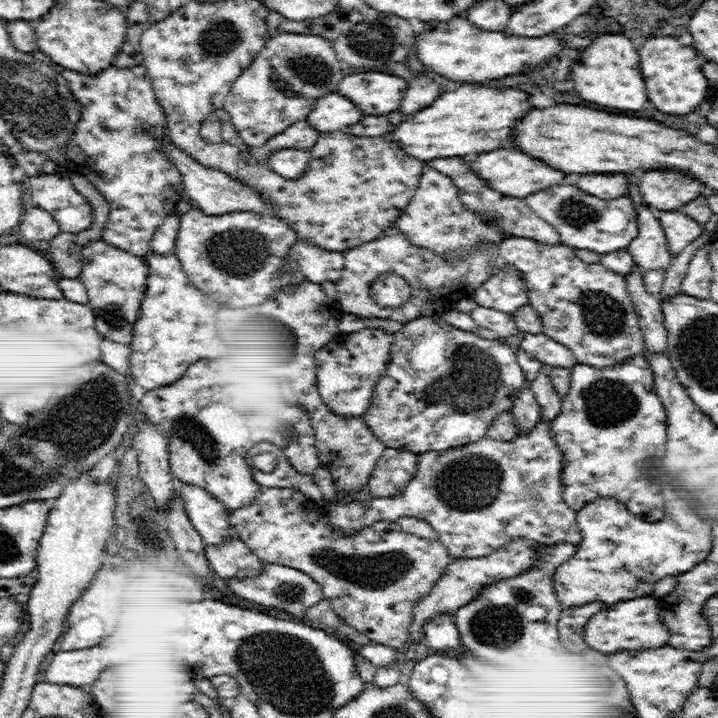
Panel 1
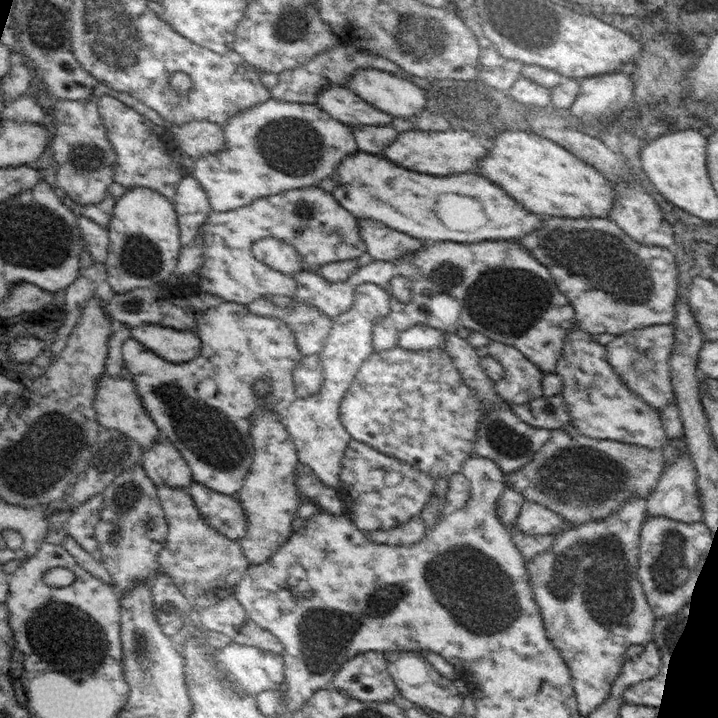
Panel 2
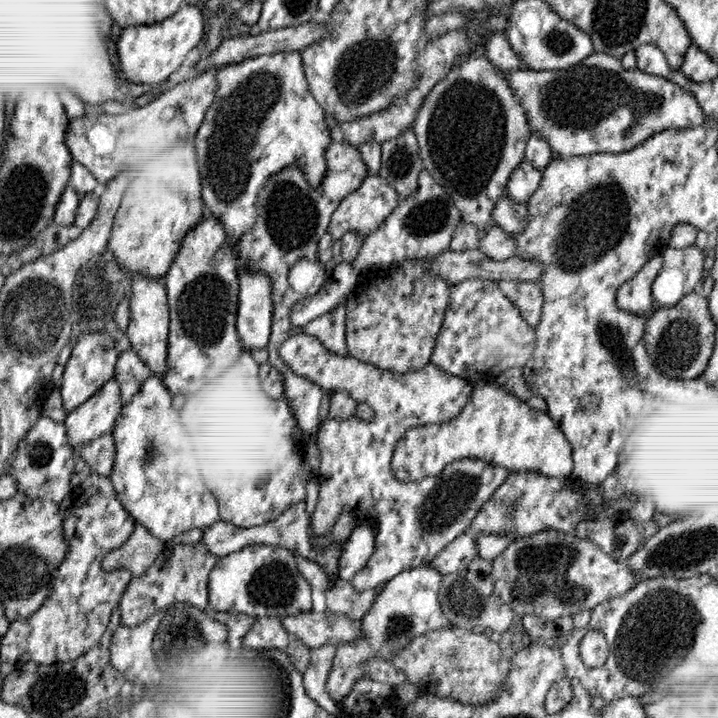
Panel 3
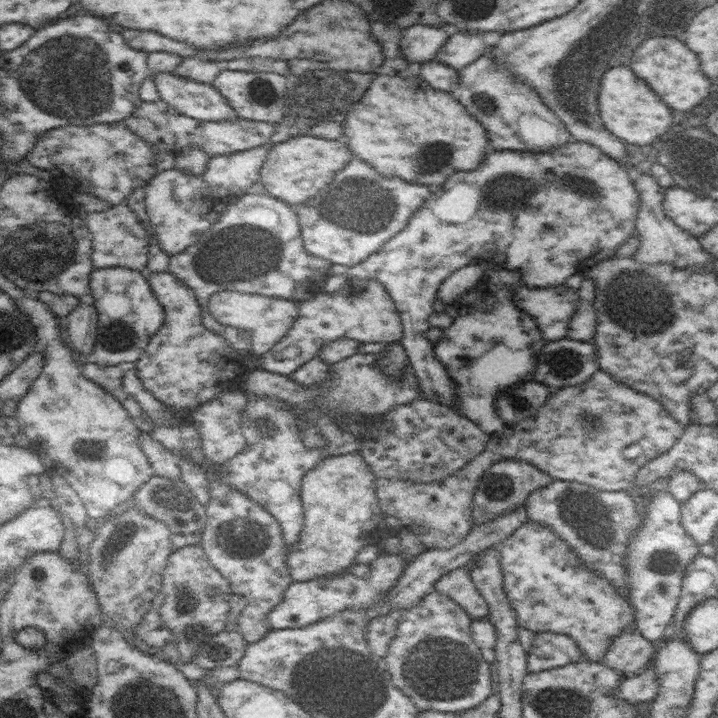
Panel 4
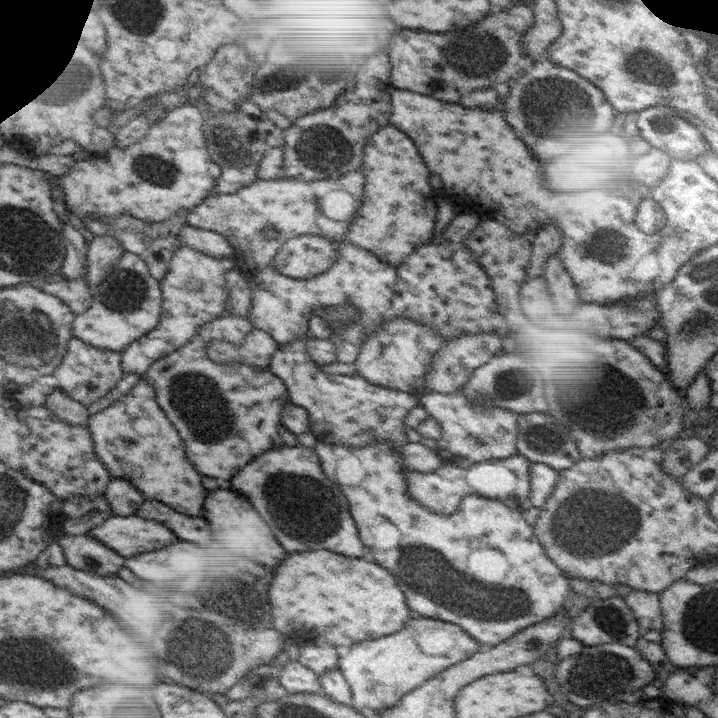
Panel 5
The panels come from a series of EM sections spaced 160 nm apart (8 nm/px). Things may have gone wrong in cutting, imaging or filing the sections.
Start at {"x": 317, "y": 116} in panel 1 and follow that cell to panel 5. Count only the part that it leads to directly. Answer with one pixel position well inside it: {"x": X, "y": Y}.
{"x": 131, "y": 536}

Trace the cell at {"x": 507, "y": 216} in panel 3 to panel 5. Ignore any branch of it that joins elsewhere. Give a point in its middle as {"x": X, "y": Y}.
{"x": 564, "y": 296}

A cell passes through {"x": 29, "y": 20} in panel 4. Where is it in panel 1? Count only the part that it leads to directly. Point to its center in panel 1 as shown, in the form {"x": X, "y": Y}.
{"x": 83, "y": 34}

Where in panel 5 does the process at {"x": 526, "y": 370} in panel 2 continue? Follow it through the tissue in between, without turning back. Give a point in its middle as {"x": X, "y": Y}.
{"x": 474, "y": 431}

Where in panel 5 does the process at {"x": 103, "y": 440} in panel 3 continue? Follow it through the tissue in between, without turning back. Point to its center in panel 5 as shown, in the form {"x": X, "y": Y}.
{"x": 124, "y": 497}

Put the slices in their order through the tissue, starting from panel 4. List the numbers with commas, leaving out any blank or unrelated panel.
4, 5, 3, 2, 1

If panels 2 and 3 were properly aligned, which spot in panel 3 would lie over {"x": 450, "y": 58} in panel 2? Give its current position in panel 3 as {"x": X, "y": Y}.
{"x": 52, "y": 287}

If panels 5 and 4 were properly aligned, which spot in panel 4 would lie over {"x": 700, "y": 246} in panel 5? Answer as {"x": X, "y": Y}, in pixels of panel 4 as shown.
{"x": 628, "y": 598}

